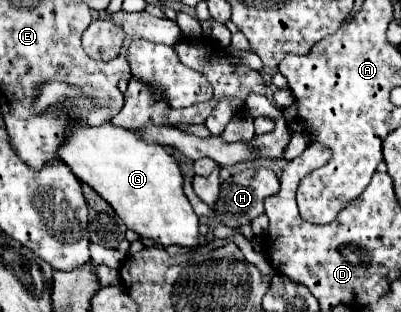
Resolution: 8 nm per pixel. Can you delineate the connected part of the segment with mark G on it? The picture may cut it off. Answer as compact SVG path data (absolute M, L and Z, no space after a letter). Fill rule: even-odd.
M105 122L97 128L87 128L83 124L75 124L71 128L71 134L67 136L67 142L59 150L61 160L71 168L71 172L85 184L89 184L99 196L103 196L117 216L125 222L125 226L133 232L137 232L141 238L151 238L163 246L177 244L185 248L197 248L207 244L207 238L199 232L199 218L193 212L185 192L183 192L183 176L179 170L177 160L167 152L165 146L159 144L147 144L141 140L139 134L117 128L111 122Z

